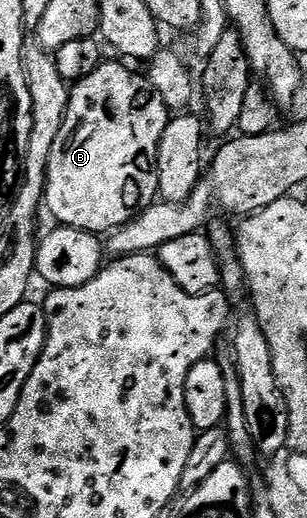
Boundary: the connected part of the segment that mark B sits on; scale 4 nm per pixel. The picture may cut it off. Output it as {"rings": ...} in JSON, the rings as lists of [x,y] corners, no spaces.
{"rings":[[[101,63],[93,74],[74,81],[71,88],[65,122],[57,142],[53,142],[47,167],[45,208],[51,211],[56,225],[110,234],[140,216],[159,196],[157,150],[161,134],[165,134],[169,109],[146,75],[138,76],[133,69],[126,68],[131,66],[123,64]]]}

